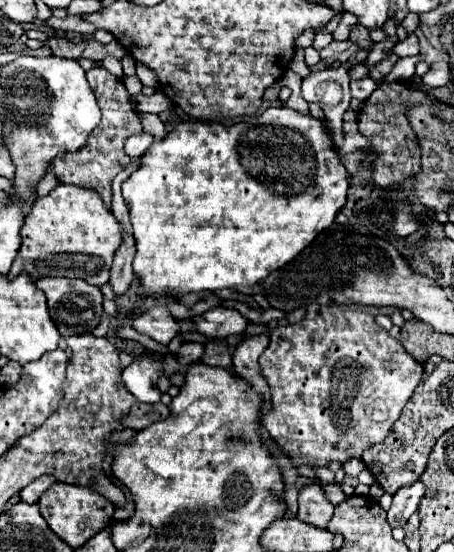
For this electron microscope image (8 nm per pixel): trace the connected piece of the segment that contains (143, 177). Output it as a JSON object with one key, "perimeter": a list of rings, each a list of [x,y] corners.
{"perimeter":[[[269,107],[255,117],[235,117],[231,124],[220,122],[184,121],[177,125],[167,137],[161,141],[153,141],[151,147],[141,155],[139,169],[123,181],[123,199],[129,207],[133,235],[137,239],[137,255],[133,261],[133,271],[141,281],[145,293],[155,297],[167,297],[171,293],[193,293],[205,289],[237,289],[237,287],[253,287],[269,273],[287,265],[293,257],[297,257],[323,229],[327,229],[337,211],[345,205],[349,187],[349,173],[345,171],[341,157],[321,121],[311,115],[301,115],[289,107]]]}

